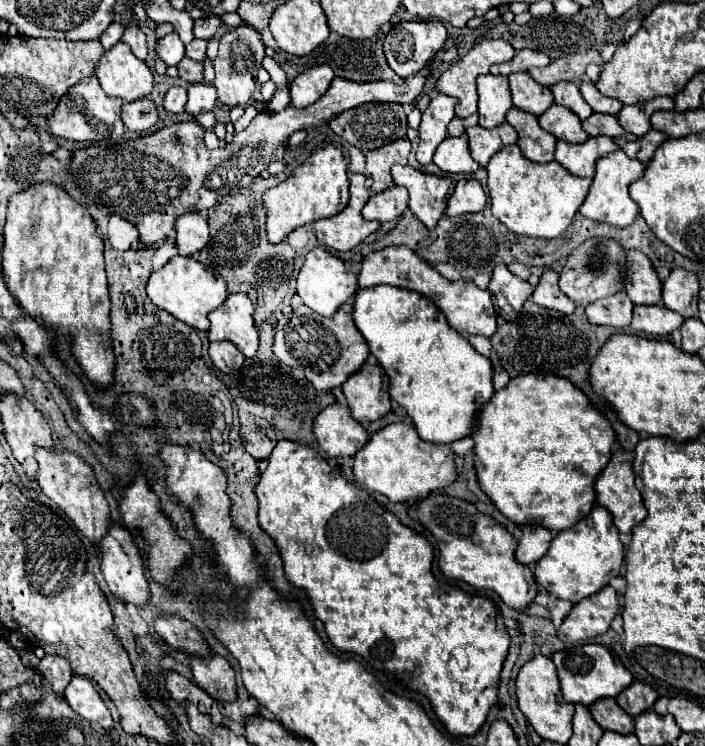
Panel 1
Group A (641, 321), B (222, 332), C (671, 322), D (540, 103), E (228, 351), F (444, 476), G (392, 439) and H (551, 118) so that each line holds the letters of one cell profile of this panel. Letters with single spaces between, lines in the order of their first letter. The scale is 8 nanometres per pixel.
A C
B
D
E
F G
H

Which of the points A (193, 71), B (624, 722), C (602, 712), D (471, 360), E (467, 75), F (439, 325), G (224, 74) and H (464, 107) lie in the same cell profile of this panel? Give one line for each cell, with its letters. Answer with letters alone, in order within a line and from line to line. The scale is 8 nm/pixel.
A
B C
D F
E H
G

